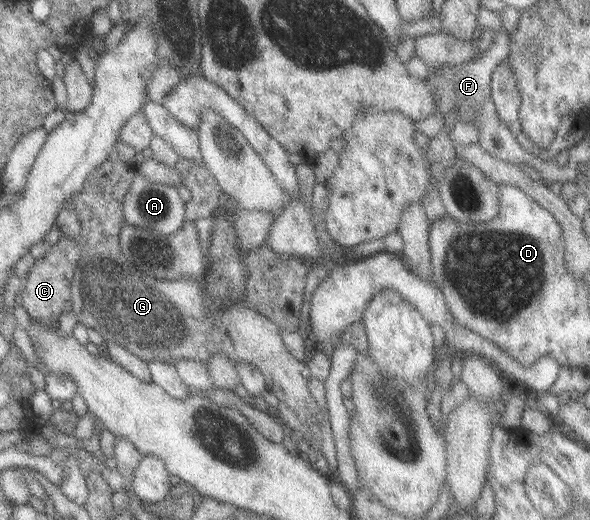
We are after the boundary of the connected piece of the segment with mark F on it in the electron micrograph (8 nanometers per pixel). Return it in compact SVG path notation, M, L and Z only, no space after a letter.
M507 31L494 33L493 43L485 50L483 56L475 57L459 66L432 69L430 70L431 75L423 80L423 83L434 94L438 111L443 117L445 114L452 112L452 107L456 107L456 121L461 120L475 124L478 133L476 143L490 157L501 162L507 162L507 164L526 164L529 168L535 169L540 174L541 179L549 180L556 175L555 168L551 165L550 160L545 159L543 155L528 154L519 146L510 129L507 129L505 124L500 122L489 97L490 76L508 54L509 33Z

